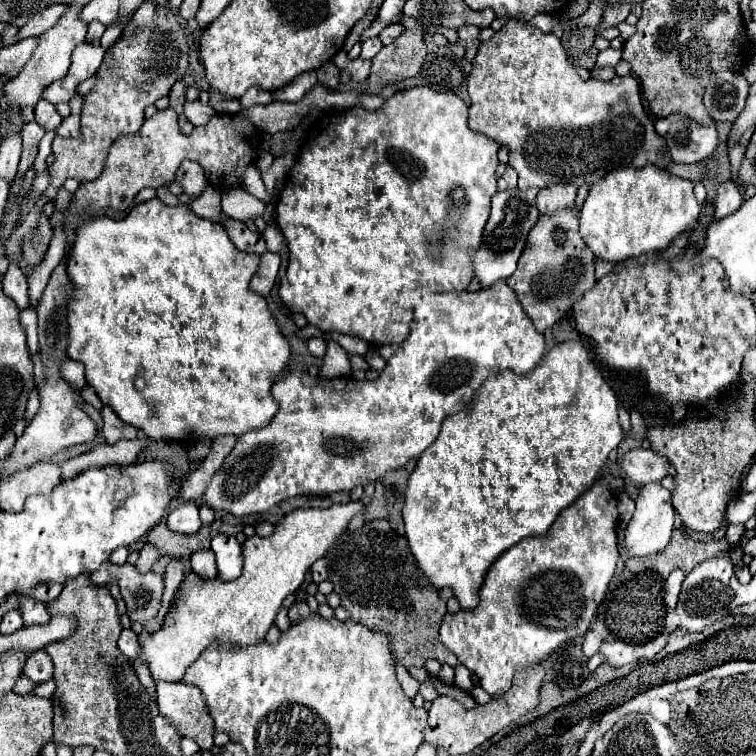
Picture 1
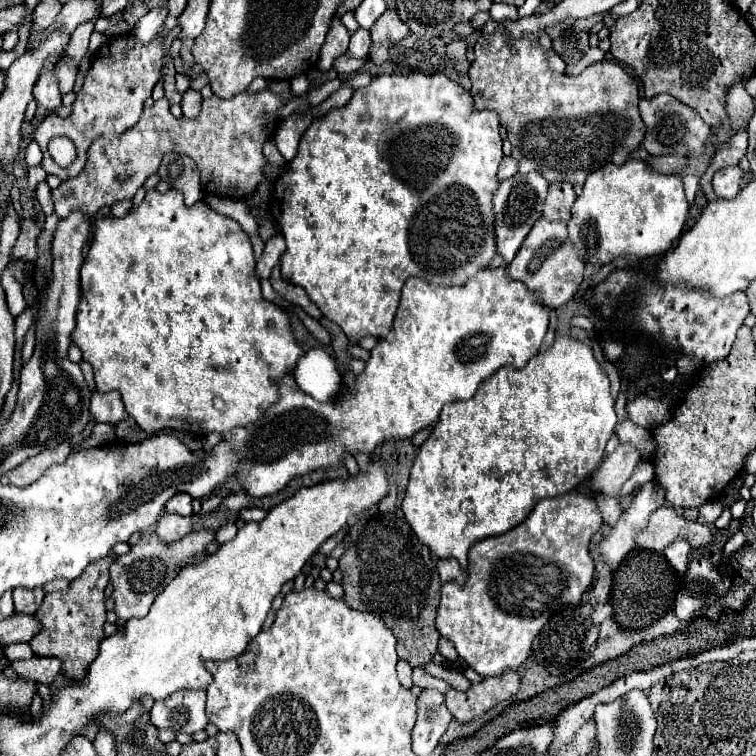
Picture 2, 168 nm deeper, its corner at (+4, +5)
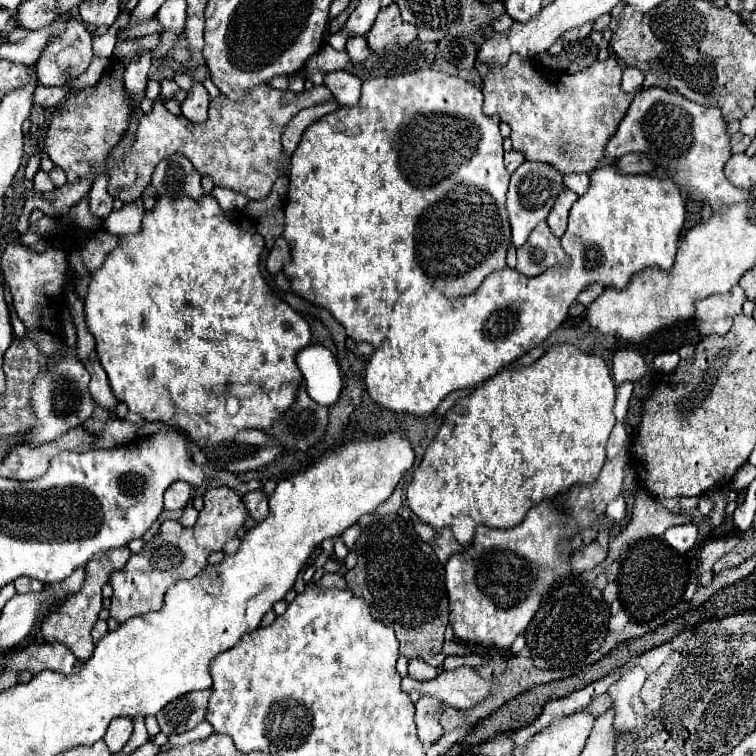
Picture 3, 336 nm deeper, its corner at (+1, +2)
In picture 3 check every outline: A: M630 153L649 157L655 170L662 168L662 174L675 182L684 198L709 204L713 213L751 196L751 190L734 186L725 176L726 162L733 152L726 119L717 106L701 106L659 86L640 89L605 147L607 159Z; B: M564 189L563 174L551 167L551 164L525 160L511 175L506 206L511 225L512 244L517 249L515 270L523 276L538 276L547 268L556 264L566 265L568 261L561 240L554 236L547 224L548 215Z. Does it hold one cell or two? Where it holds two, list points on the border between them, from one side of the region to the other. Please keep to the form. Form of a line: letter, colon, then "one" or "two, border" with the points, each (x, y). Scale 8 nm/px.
A: one
B: two, border (546, 221), (541, 221), (527, 236), (525, 242), (517, 249)

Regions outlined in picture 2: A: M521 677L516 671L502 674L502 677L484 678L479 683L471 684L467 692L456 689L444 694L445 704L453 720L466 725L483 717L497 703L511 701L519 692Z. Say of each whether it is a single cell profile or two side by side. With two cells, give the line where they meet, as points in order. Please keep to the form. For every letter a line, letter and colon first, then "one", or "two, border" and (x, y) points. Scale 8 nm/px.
A: one

